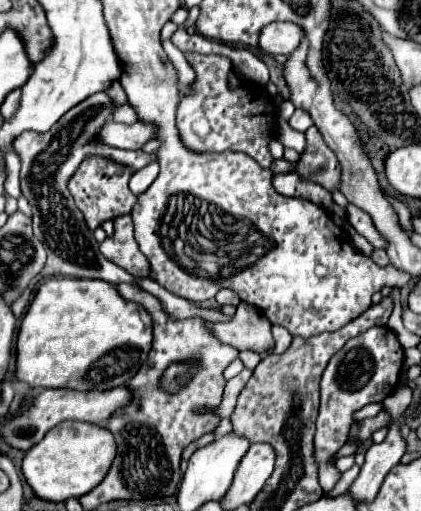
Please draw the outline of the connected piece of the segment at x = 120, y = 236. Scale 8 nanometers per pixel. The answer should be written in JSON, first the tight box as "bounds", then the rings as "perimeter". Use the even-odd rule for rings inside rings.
{"bounds":[100,215,150,277],"perimeter":[[[130,215],[114,221],[114,235],[100,243],[100,251],[108,261],[126,269],[134,277],[150,277],[150,263],[138,249]]]}

